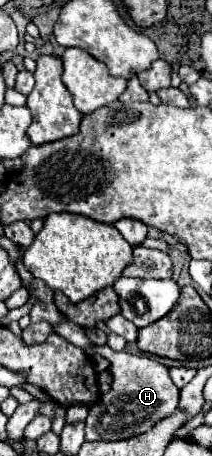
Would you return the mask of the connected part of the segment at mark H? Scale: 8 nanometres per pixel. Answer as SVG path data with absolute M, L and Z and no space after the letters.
M91 346L87 356L103 356L111 362L111 374L115 378L113 388L89 408L85 420L85 440L127 440L151 430L161 418L167 418L175 412L179 402L179 388L171 382L169 372L155 358L133 356L129 352L113 352L109 346Z

